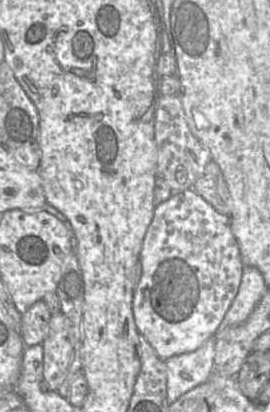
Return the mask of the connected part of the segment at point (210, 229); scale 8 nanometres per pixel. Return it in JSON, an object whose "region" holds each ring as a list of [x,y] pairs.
{"region":[[[192,188],[181,192],[173,192],[168,200],[155,206],[152,221],[149,224],[143,239],[139,261],[142,265],[142,274],[136,284],[133,295],[133,318],[138,332],[147,339],[149,344],[155,350],[156,354],[165,361],[175,355],[193,352],[200,348],[209,338],[214,337],[226,312],[228,311],[233,299],[238,292],[238,288],[241,282],[242,270],[244,267],[241,260],[239,246],[231,230],[229,216],[218,212]]]}

